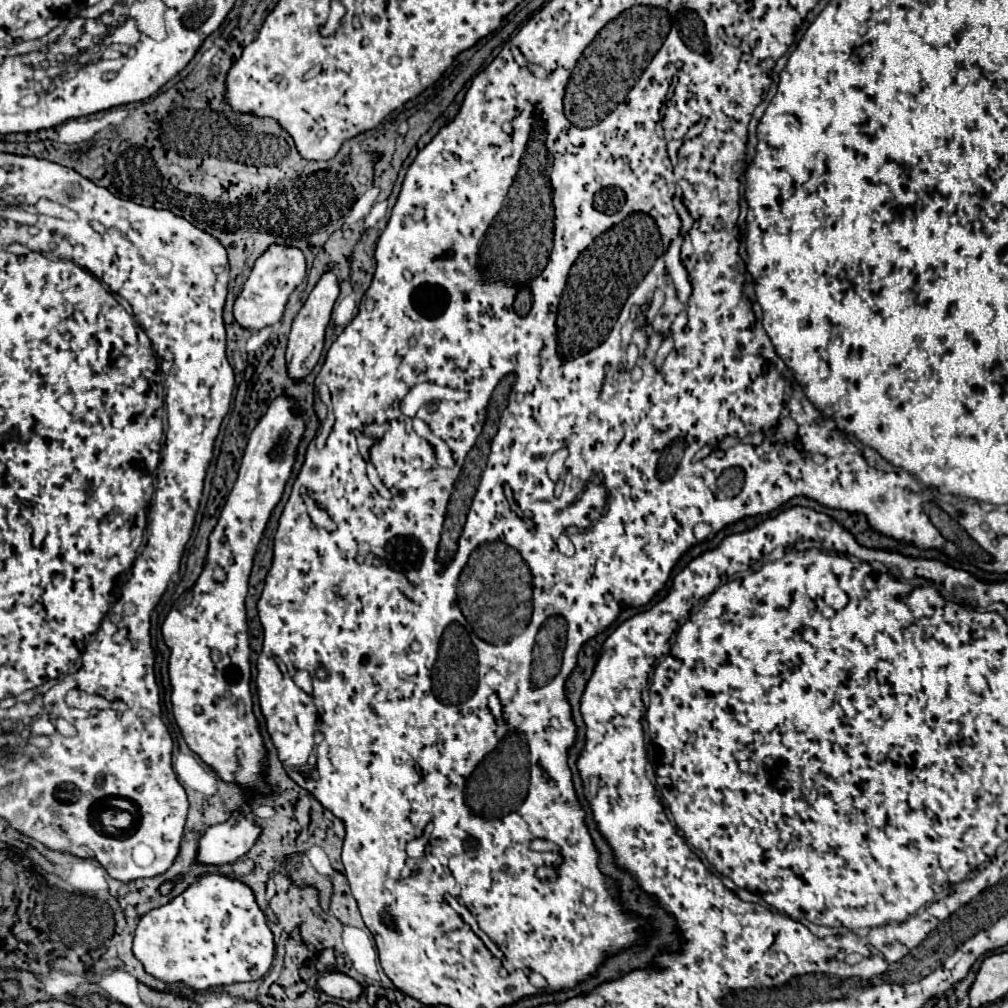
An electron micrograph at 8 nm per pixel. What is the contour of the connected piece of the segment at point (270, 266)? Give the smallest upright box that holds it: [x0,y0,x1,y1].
[234,246,306,330]

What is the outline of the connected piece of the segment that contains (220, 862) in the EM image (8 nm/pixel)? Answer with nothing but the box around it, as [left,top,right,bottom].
[196,812,260,866]

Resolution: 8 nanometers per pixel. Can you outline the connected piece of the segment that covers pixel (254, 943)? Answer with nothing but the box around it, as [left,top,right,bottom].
[132,874,274,990]

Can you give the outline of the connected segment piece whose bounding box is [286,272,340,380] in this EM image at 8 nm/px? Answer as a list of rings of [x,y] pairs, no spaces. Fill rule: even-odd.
[[[326,272],[320,282],[316,284],[316,288],[310,292],[306,304],[302,306],[302,310],[298,312],[298,316],[294,318],[292,324],[292,332],[288,338],[288,348],[286,348],[286,368],[288,368],[288,376],[292,380],[304,380],[312,368],[316,366],[322,348],[324,348],[324,330],[330,322],[330,314],[332,314],[332,306],[338,298],[340,286],[338,286],[338,278],[334,272]]]

